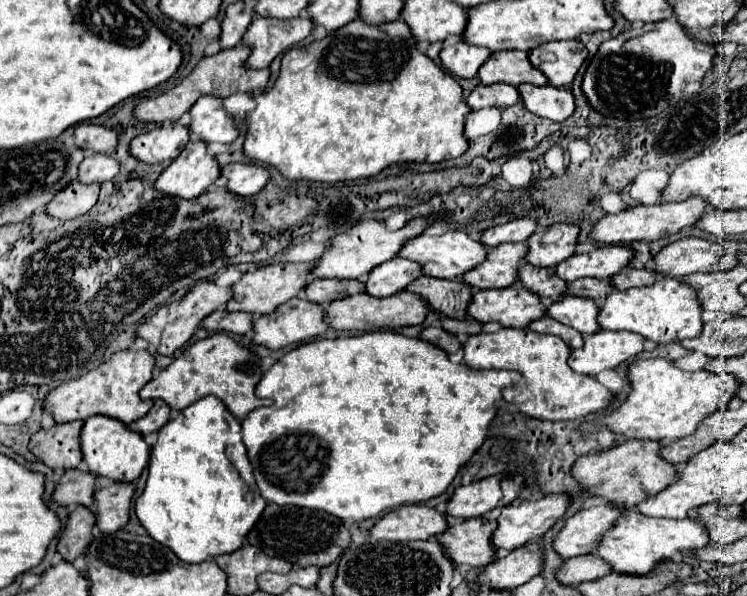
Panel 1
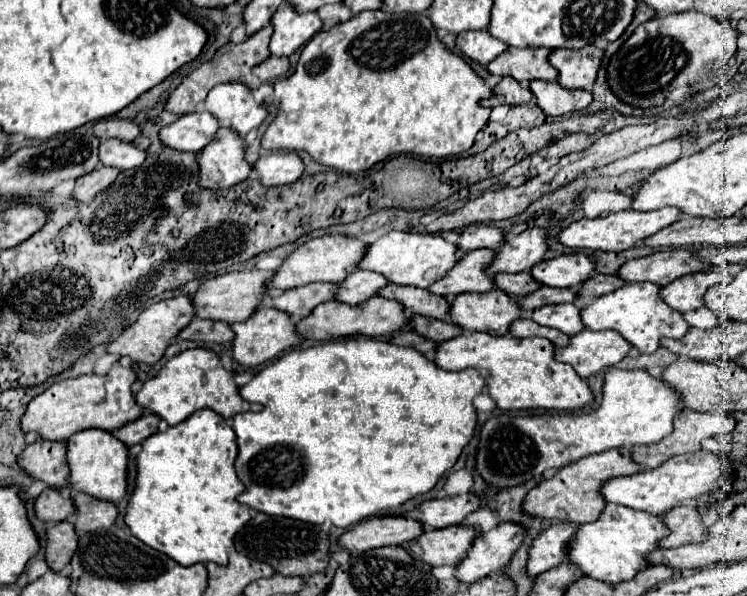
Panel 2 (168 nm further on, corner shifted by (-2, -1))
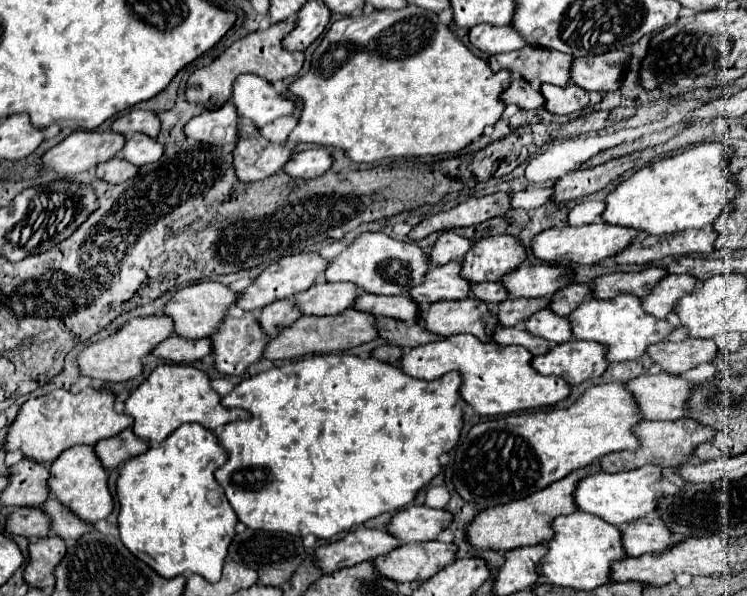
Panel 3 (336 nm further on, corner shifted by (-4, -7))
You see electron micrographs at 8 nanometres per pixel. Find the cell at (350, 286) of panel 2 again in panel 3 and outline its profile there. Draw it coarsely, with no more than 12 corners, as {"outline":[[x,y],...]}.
{"outline":[[317,281],[293,299],[305,315],[353,307],[359,287]]}

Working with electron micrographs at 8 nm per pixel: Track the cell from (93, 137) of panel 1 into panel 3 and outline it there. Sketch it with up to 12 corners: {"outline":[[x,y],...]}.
{"outline":[[127,111],[113,121],[119,135],[147,133],[155,139],[161,125],[151,111]]}

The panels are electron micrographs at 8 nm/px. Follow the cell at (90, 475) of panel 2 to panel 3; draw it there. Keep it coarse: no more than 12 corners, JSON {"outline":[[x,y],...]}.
{"outline":[[95,447],[53,461],[49,487],[87,523],[113,511]]}

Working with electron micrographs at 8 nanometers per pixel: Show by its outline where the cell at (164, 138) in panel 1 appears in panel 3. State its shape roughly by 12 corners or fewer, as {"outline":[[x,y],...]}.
{"outline":[[225,103],[193,117],[187,137],[235,143],[237,115]]}

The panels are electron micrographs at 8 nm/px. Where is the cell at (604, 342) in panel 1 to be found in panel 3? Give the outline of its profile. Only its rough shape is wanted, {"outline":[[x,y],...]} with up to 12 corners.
{"outline":[[593,341],[555,345],[531,363],[541,375],[579,385],[609,367]]}

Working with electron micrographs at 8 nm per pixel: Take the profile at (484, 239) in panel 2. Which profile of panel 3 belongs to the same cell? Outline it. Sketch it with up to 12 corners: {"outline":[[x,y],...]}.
{"outline":[[445,231],[429,257],[433,265],[461,261],[473,241]]}

